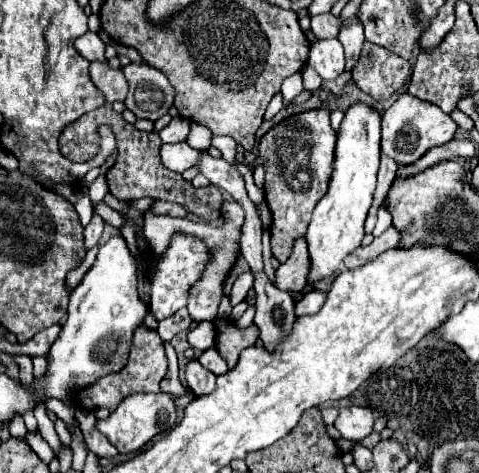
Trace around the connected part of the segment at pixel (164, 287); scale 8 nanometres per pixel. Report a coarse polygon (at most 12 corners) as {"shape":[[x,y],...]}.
{"shape":[[173,234],[143,262],[157,320],[187,306],[211,252],[197,236]]}

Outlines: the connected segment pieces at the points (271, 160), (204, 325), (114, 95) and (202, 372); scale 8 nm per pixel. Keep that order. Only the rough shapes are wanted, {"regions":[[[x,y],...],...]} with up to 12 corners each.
{"regions":[[[329,110],[259,142],[271,252],[285,262],[329,188]],[[199,322],[187,334],[197,350],[211,348],[213,322]],[[91,62],[93,84],[109,104],[125,100],[127,80],[107,62]],[[197,360],[185,368],[187,386],[195,396],[215,388],[215,376]]]}

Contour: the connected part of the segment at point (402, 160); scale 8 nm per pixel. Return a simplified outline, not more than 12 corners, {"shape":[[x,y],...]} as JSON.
{"shape":[[403,92],[383,114],[381,152],[399,166],[453,140],[441,108]]}

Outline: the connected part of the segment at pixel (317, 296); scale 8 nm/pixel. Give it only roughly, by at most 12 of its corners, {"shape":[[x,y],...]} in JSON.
{"shape":[[307,290],[295,304],[297,318],[315,314],[323,306],[327,292]]}

